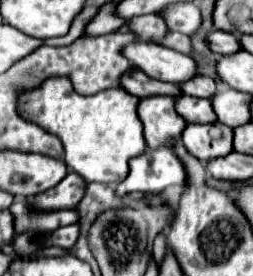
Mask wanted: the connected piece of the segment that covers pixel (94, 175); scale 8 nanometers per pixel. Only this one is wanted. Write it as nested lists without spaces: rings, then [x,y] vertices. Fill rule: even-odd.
[[[49,78],[37,90],[19,96],[19,112],[47,132],[61,138],[65,164],[87,182],[123,182],[129,174],[129,160],[147,152],[143,124],[137,114],[141,98],[123,88],[101,90],[93,96],[81,96],[67,78]]]

